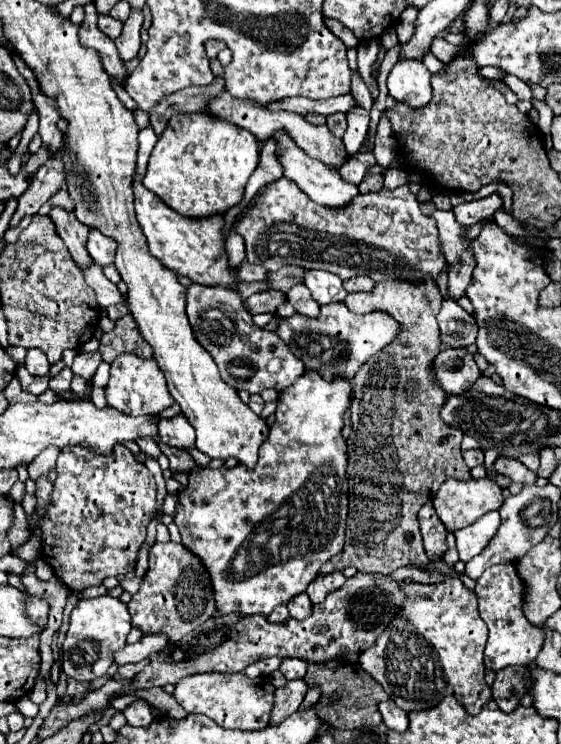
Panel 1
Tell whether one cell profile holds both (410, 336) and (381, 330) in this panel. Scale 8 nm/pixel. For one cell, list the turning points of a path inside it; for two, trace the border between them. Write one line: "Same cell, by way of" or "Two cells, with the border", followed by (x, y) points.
Two cells, with the border (359, 314), (368, 314), (376, 311), (388, 312), (401, 324), (401, 333), (398, 333), (395, 341), (389, 344), (383, 352), (373, 357)

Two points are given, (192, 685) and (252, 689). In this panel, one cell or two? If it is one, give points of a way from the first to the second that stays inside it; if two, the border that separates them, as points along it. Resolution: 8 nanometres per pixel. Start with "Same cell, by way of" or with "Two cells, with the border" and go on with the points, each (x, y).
Same cell, by way of (204, 692), (230, 691)

